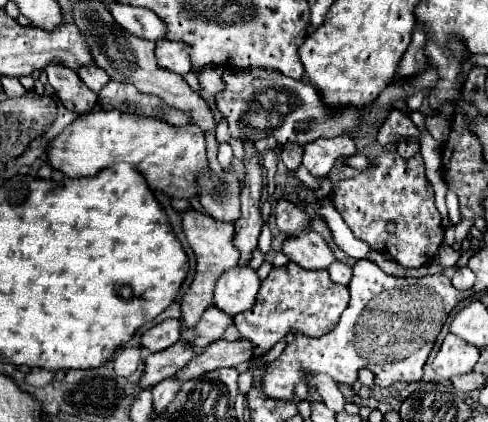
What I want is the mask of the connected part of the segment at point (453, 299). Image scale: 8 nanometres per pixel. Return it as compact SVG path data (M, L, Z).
M371 260L355 262L349 292L351 302L331 332L319 338L297 334L295 342L287 344L277 360L265 364L261 376L261 392L265 396L279 402L293 402L295 386L305 382L307 372L327 374L337 384L353 384L359 370L369 368L381 388L397 382L417 382L423 376L423 364L449 312L471 296L471 292L455 290L445 274L395 278Z

